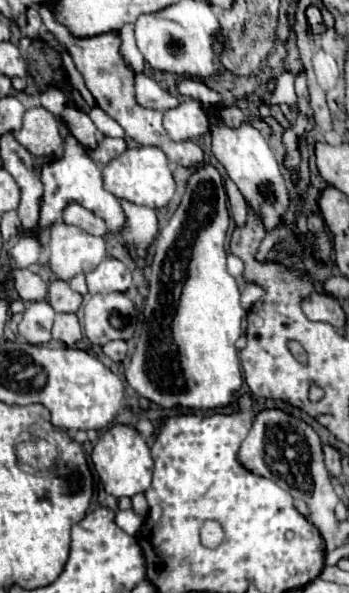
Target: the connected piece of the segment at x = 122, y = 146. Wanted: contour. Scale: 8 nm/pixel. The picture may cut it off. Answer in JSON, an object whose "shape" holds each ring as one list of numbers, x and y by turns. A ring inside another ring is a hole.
{"shape":[[104,137,104,141,98,145,96,151,88,151,88,155,100,163,106,165,110,163,114,157,122,155,128,149,128,141,126,139,112,139,112,137]]}

